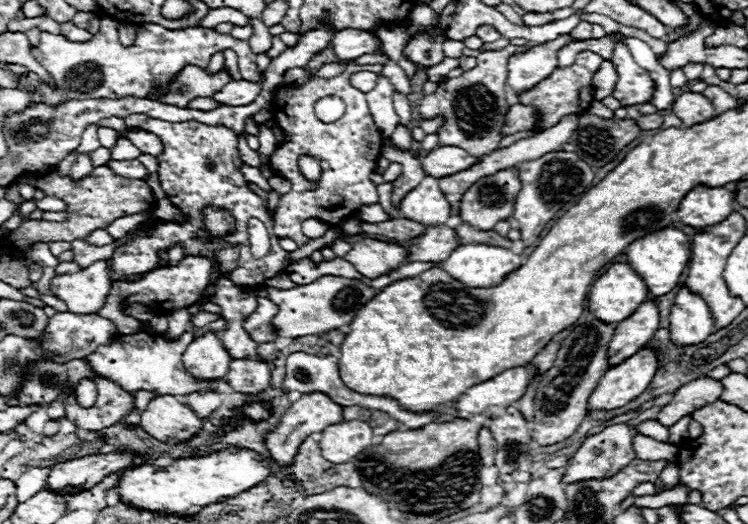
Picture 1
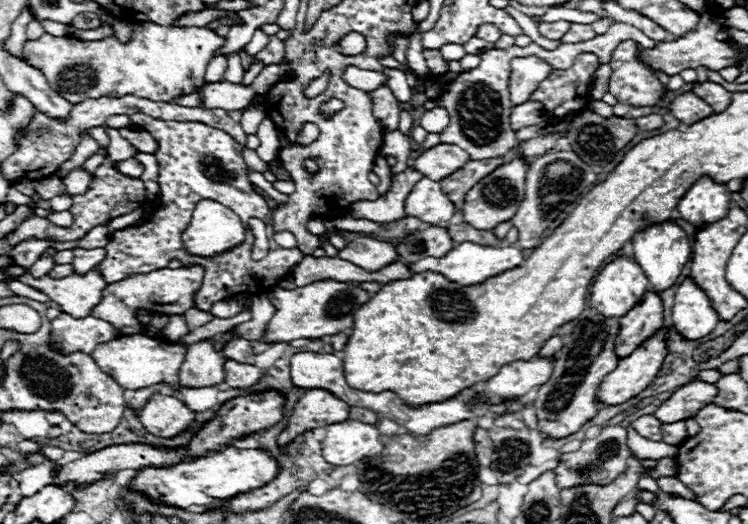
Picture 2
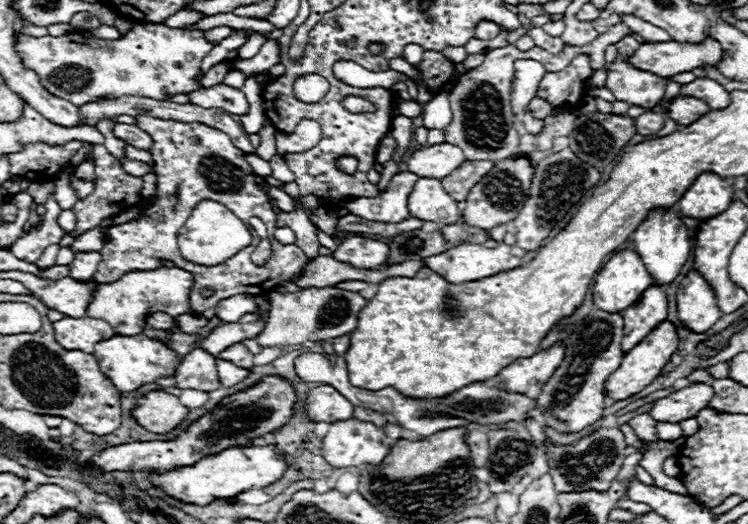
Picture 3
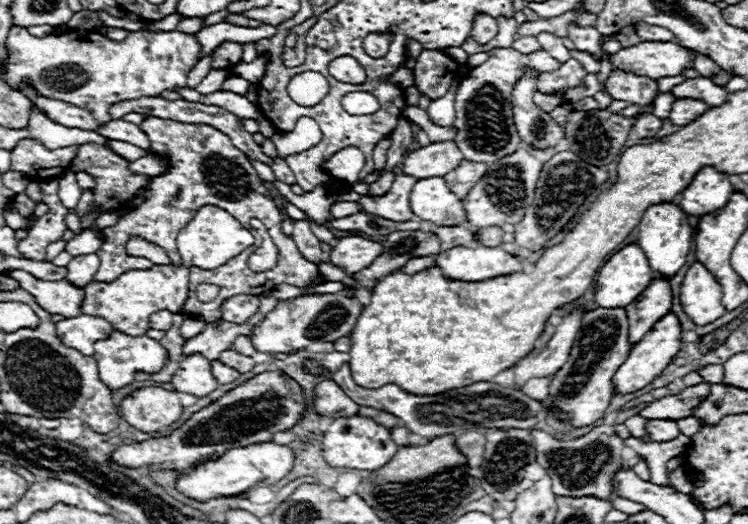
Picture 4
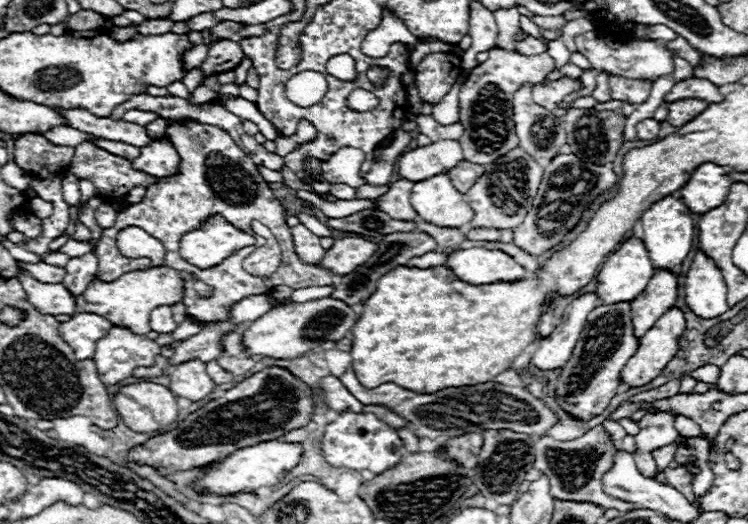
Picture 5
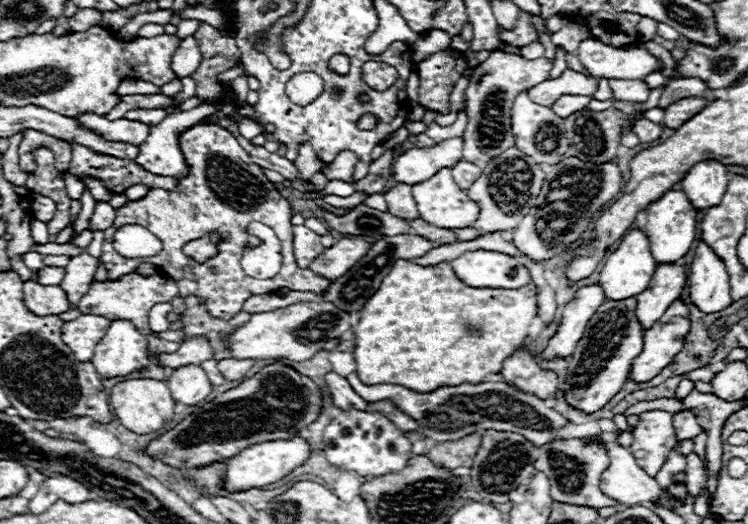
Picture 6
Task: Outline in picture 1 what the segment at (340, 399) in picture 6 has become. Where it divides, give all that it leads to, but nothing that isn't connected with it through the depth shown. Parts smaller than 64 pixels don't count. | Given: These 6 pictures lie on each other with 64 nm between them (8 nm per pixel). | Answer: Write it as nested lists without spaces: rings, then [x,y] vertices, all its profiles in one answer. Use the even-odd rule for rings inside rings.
[[[314,392],[314,394],[304,394],[300,400],[296,400],[286,412],[284,416],[280,418],[278,426],[266,434],[264,442],[266,442],[266,448],[270,452],[270,458],[280,464],[280,466],[290,466],[296,458],[296,452],[300,448],[300,444],[314,432],[322,432],[326,426],[330,424],[336,424],[342,420],[342,406],[340,404],[334,404],[326,394],[320,394],[320,392]]]

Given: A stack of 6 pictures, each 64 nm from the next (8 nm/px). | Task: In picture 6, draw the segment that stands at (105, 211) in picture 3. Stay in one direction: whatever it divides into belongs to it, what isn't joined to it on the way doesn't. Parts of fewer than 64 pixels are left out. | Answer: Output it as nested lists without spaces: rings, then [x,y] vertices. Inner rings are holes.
[[[72,144],[70,174],[98,178],[100,182],[106,184],[108,190],[116,194],[122,194],[126,188],[134,184],[144,184],[148,188],[166,188],[166,190],[172,190],[172,186],[178,186],[176,178],[148,174],[134,160],[122,160],[122,158],[98,154],[82,144]]]

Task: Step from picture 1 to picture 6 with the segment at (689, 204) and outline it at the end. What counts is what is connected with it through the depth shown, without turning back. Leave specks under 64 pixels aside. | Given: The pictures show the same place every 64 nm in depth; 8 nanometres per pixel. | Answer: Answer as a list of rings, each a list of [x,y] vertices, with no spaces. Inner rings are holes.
[[[704,160],[692,166],[688,176],[676,186],[682,190],[696,210],[712,208],[722,202],[728,188],[726,166],[716,160]]]

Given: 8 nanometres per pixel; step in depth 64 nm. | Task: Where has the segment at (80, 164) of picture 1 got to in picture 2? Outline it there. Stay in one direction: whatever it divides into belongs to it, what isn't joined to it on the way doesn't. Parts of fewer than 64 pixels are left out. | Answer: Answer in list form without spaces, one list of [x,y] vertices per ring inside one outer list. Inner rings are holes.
[[[80,166],[80,168],[76,168],[76,170],[72,170],[66,178],[64,178],[64,184],[66,184],[66,190],[70,192],[70,194],[80,194],[80,192],[84,192],[86,188],[88,188],[88,184],[90,184],[90,174]]]

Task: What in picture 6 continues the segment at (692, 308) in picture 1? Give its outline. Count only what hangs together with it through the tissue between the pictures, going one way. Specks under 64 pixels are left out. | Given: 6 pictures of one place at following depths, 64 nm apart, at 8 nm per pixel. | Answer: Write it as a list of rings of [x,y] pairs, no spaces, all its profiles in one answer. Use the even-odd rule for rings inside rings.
[[[702,240],[696,248],[696,256],[690,264],[686,282],[690,286],[692,304],[696,304],[704,314],[720,312],[732,304],[726,268]]]

